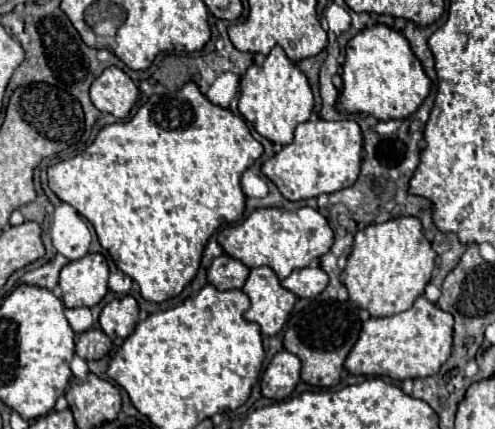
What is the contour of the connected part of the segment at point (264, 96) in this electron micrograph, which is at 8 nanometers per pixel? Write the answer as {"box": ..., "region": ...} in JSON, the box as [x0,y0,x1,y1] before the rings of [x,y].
{"box":[238,46,314,144],"region":[[[280,46],[264,58],[262,64],[252,64],[240,80],[240,100],[238,110],[252,124],[252,128],[274,144],[290,144],[294,138],[294,128],[306,122],[314,108],[314,96],[304,72],[286,58]]]}

